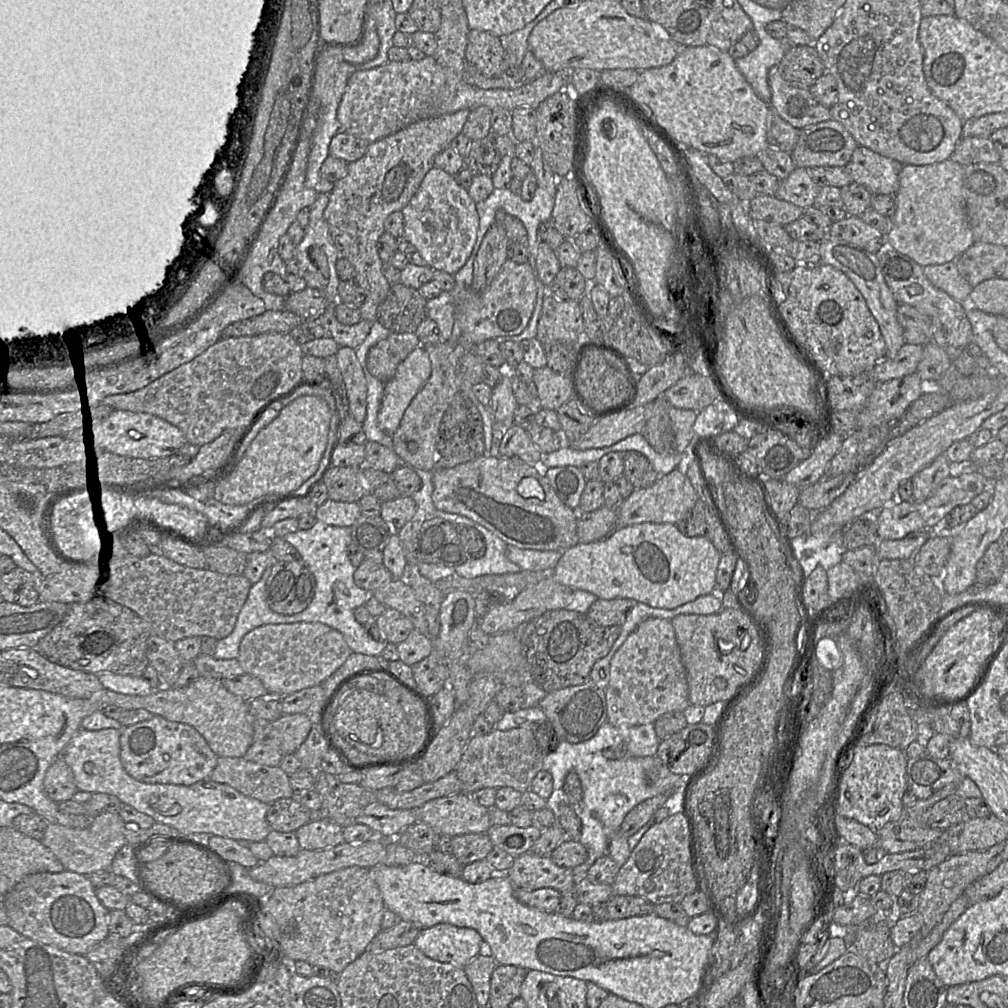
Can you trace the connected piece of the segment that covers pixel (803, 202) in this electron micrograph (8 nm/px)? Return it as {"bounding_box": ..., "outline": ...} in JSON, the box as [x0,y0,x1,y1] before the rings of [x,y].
{"bounding_box":[774,167,824,208],"outline":[[[796,167],[787,178],[780,181],[774,196],[801,208],[807,208],[814,205],[821,187],[824,186],[818,186],[813,181],[808,169]]]}

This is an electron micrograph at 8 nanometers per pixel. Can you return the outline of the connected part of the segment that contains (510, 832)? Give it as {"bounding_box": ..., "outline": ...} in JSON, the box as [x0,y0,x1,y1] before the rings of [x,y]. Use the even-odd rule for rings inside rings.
{"bounding_box":[487,825,542,858],"outline":[[[514,825],[491,826],[487,831],[494,847],[504,850],[514,858],[531,850],[532,845],[541,836],[542,830]]]}

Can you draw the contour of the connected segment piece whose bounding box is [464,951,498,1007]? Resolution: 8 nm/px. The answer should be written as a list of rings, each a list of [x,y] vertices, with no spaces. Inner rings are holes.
[[[483,951],[464,967],[478,1004],[482,1007],[489,1004],[491,976],[497,965],[493,956]]]

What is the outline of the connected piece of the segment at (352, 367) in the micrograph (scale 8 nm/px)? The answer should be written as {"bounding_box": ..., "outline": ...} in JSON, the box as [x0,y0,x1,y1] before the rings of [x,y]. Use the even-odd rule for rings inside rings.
{"bounding_box":[335,347,367,424],"outline":[[[339,347],[335,357],[343,378],[349,413],[359,424],[362,424],[366,416],[367,387],[362,367],[355,355],[355,349]]]}

